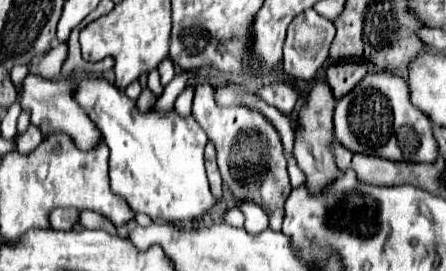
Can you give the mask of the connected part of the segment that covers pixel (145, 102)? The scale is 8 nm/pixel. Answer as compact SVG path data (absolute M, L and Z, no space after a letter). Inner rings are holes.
M144 88L142 94L140 94L140 98L138 98L136 102L138 102L138 108L140 108L140 110L150 110L150 108L154 106L154 102L156 102L156 96L154 96L152 90Z

